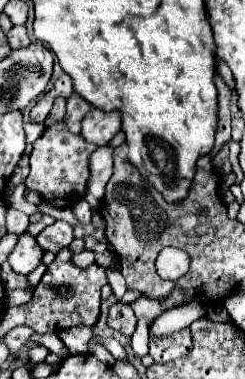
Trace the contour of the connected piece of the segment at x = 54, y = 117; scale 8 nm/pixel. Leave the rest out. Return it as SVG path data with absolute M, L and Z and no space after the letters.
M56 99L50 115L48 115L46 121L44 121L44 127L52 127L52 123L64 121L64 107L66 107L66 99Z

